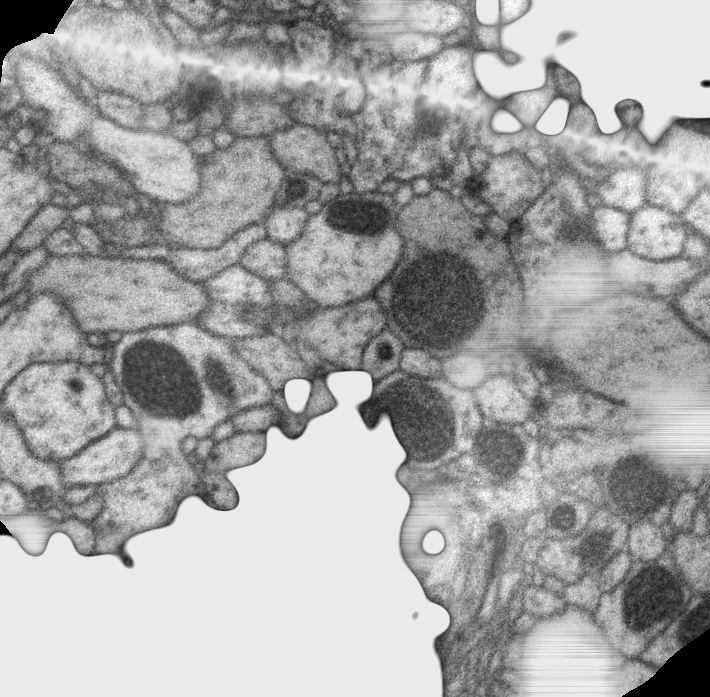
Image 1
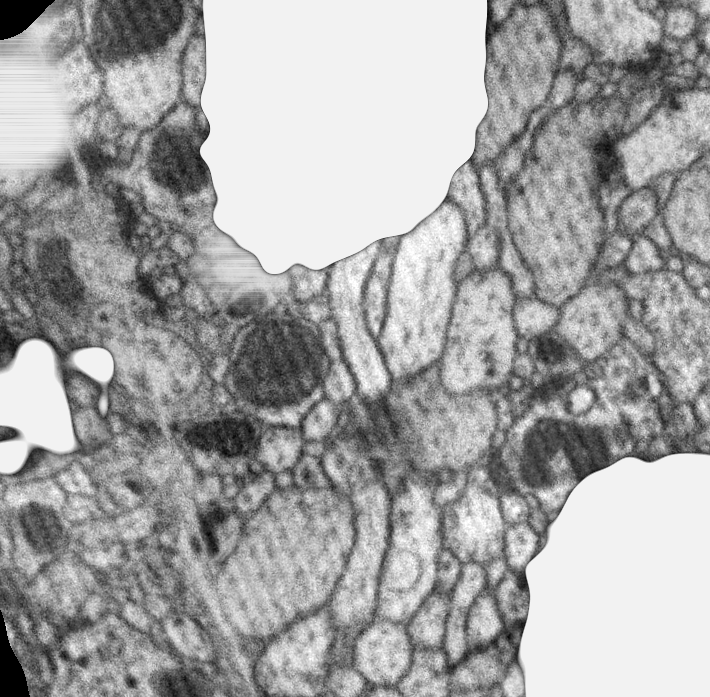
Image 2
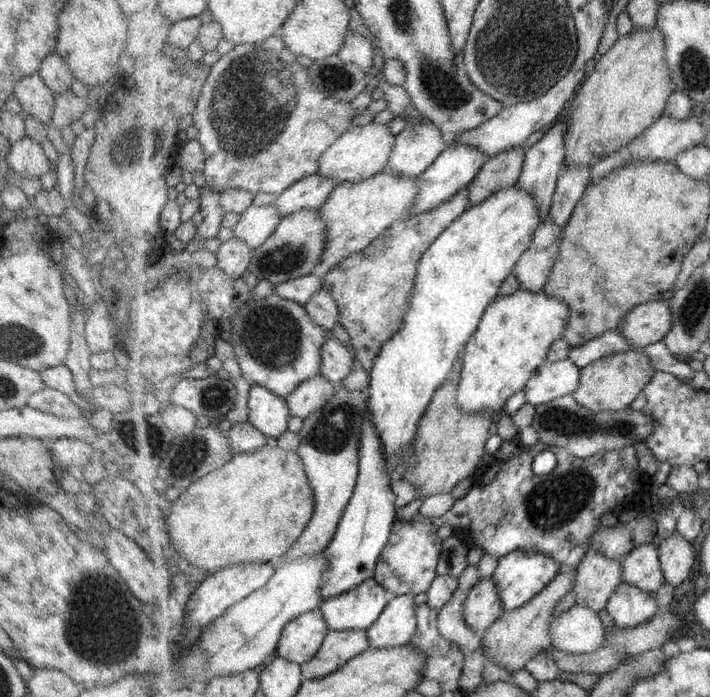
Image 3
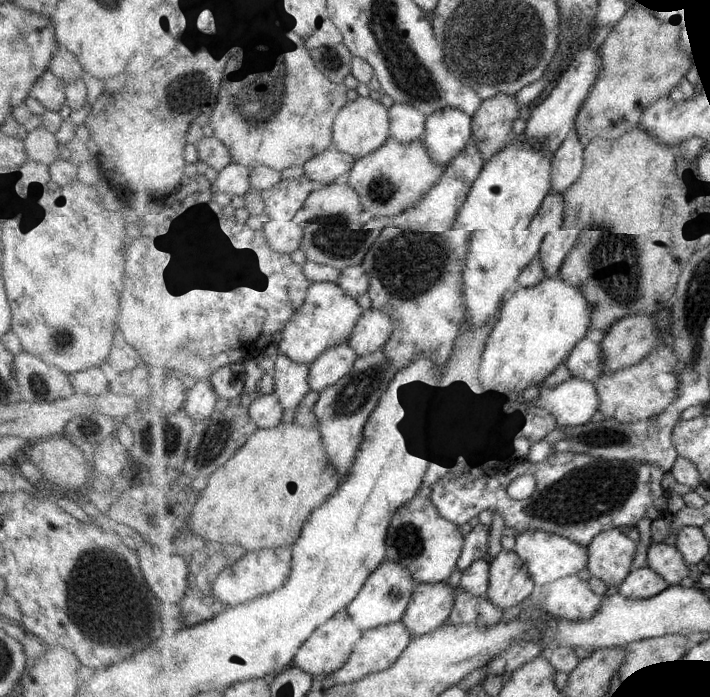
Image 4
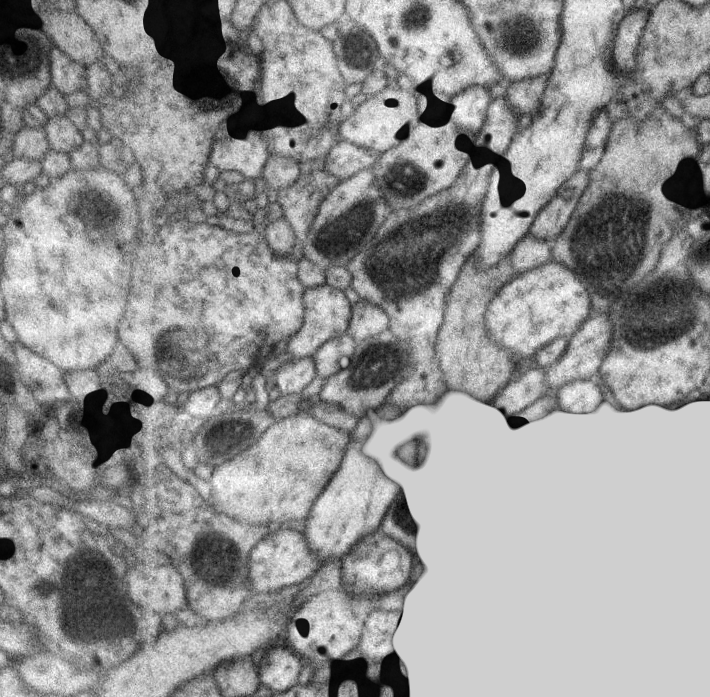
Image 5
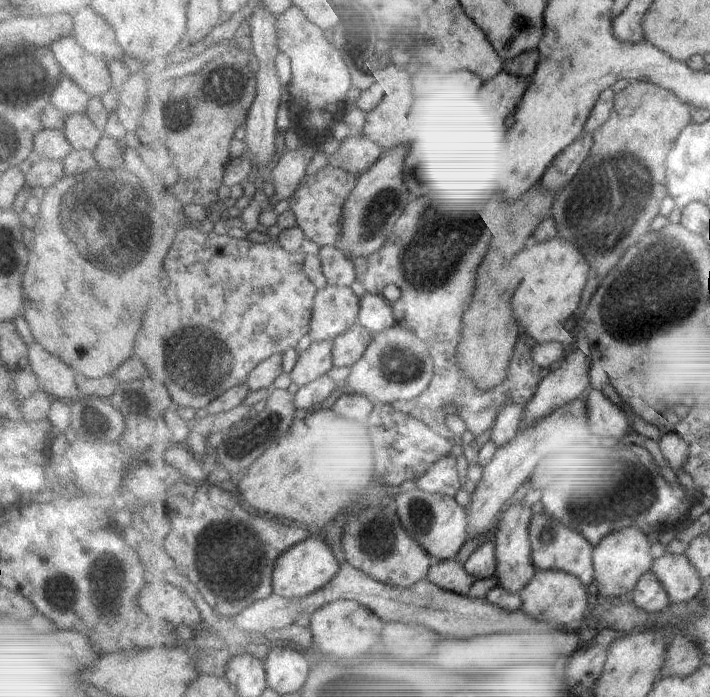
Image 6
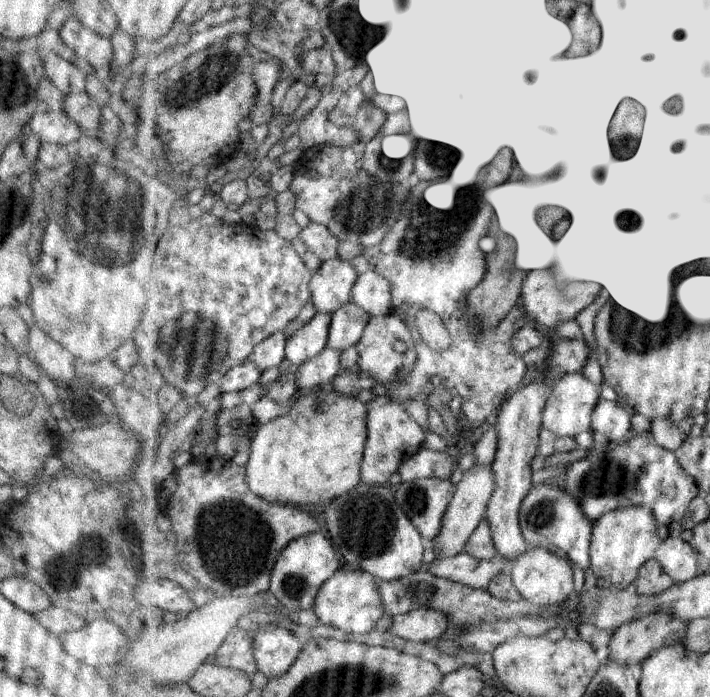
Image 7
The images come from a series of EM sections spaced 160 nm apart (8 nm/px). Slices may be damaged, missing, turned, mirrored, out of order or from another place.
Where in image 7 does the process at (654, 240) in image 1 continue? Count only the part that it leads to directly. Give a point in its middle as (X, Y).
(352, 601)

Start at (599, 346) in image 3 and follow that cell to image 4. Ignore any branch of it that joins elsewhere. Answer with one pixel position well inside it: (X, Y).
(586, 363)

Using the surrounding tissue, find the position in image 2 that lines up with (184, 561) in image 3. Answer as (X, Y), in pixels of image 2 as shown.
(253, 611)

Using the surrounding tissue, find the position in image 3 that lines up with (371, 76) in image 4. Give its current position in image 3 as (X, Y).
(404, 84)

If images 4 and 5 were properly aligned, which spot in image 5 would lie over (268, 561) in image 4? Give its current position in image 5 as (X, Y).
(259, 559)

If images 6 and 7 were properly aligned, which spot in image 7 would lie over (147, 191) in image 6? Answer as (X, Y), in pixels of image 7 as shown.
(139, 182)

